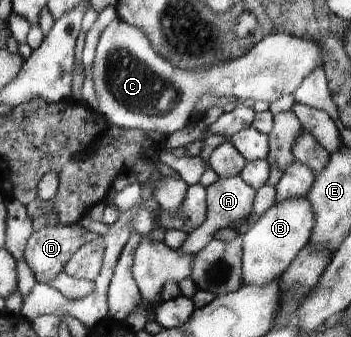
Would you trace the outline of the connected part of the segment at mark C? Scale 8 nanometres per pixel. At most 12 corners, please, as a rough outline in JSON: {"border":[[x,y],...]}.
{"border":[[116,17],[91,73],[109,125],[168,136],[207,94],[271,103],[320,66],[275,33],[182,70]]}

